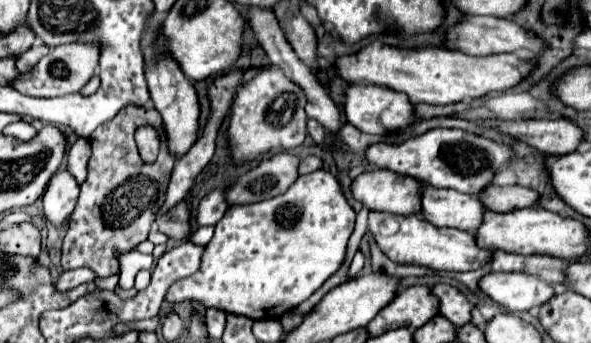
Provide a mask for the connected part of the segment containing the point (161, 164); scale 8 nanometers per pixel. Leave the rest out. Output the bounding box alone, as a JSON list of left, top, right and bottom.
[61,108,175,276]

